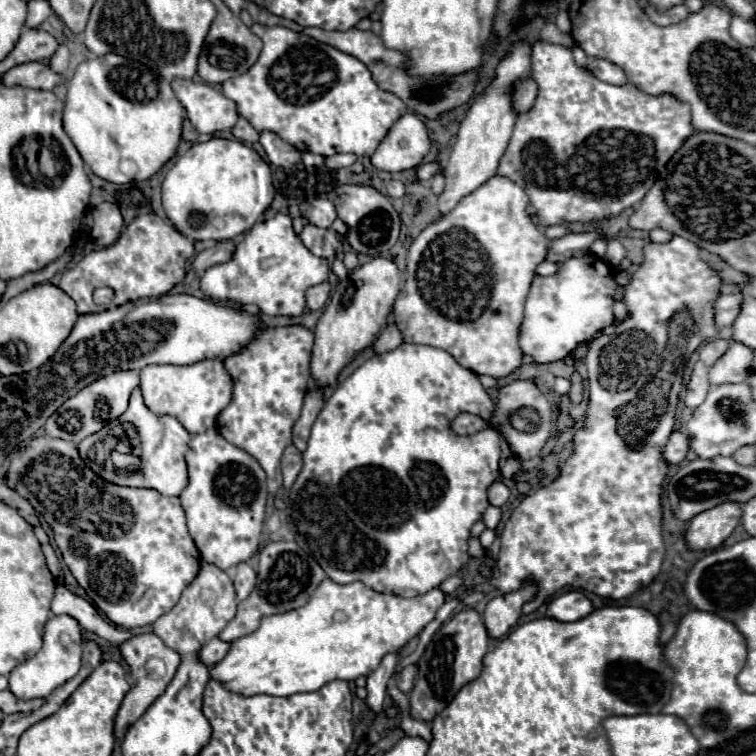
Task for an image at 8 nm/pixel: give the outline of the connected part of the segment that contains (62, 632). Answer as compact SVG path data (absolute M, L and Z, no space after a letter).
M54 615L46 623L44 631L44 645L42 649L18 665L10 675L10 691L20 699L34 699L34 697L48 697L56 687L72 679L80 669L82 659L82 627L70 615Z

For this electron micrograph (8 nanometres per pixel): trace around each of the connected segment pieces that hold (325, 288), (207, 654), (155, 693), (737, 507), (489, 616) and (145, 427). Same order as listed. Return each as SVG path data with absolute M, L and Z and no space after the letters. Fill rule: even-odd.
M320 283L320 285L314 285L306 291L306 303L308 303L308 309L316 311L316 309L322 309L326 305L330 297L330 283Z
M212 639L210 643L206 643L200 651L200 659L206 663L206 665L212 665L212 663L218 663L226 657L226 651L230 649L230 643L222 641L222 639Z
M144 633L144 635L132 637L130 641L120 645L120 653L122 653L124 661L130 665L130 691L126 693L126 697L122 701L122 707L116 715L116 725L114 725L114 735L122 739L124 733L128 731L128 727L136 719L140 719L142 713L154 703L154 699L158 699L166 691L168 683L172 681L172 677L180 665L180 655L174 649L166 647L162 643L162 639L156 637L154 633Z
M722 503L696 515L690 521L686 543L694 551L716 549L736 529L742 517L742 503Z
M532 583L524 585L520 591L514 593L506 593L502 597L494 597L492 601L488 601L486 609L484 609L484 625L488 631L490 639L500 639L504 637L512 625L516 625L520 613L522 613L522 605L526 601L530 601L534 597L536 589Z
M136 389L130 397L130 405L124 415L110 421L98 433L82 439L78 443L80 459L102 479L122 487L146 487L156 489L162 495L180 495L180 491L188 483L184 453L188 449L190 433L182 427L182 423L172 415L156 415L152 413ZM112 453L124 455L126 465L114 465Z

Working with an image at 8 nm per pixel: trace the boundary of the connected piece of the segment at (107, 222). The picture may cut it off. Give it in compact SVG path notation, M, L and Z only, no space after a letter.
M104 201L92 209L92 217L94 217L94 225L90 231L92 243L96 247L110 247L112 243L116 243L124 227L124 219L118 205Z

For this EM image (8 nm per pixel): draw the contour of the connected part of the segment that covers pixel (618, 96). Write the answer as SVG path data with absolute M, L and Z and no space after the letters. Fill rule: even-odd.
M542 41L534 43L532 73L538 81L540 93L534 109L518 115L508 149L500 159L498 175L516 181L530 195L530 203L538 209L542 225L586 225L618 217L624 209L642 201L668 159L680 149L684 139L694 133L690 125L690 107L686 103L674 99L672 95L646 95L632 83L620 87L604 83L586 69L580 69L572 59L572 51L562 45ZM574 155L576 163L568 163Z

